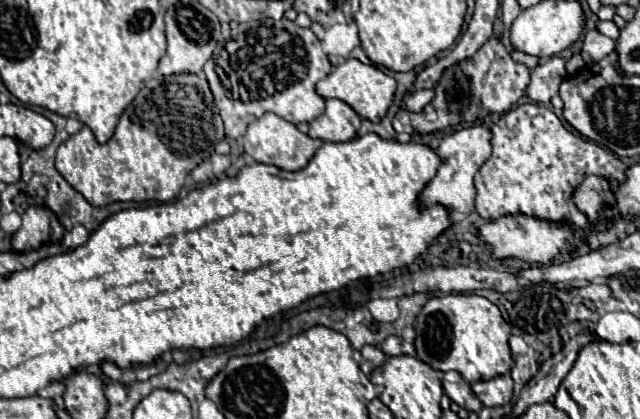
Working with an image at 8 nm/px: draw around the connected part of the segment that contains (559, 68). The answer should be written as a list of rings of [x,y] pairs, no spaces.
[[[551,57],[541,61],[535,69],[531,69],[531,83],[527,85],[525,93],[535,103],[549,103],[557,91],[561,81],[567,77],[565,59]]]

